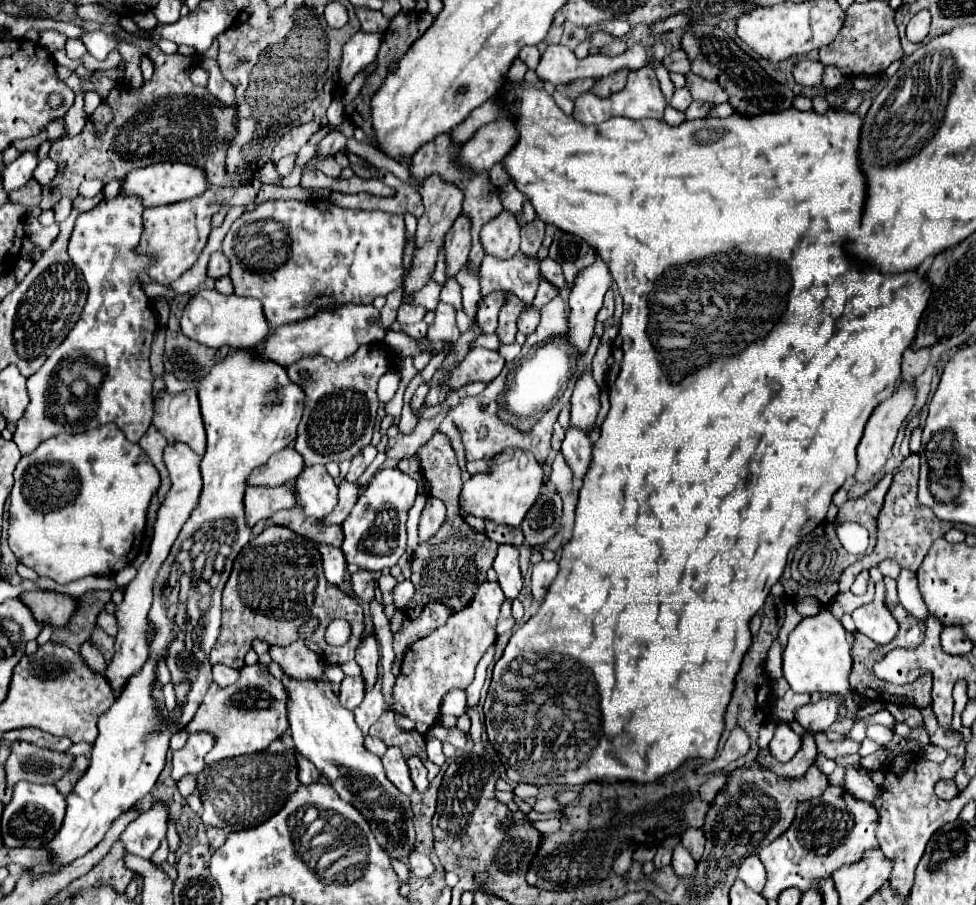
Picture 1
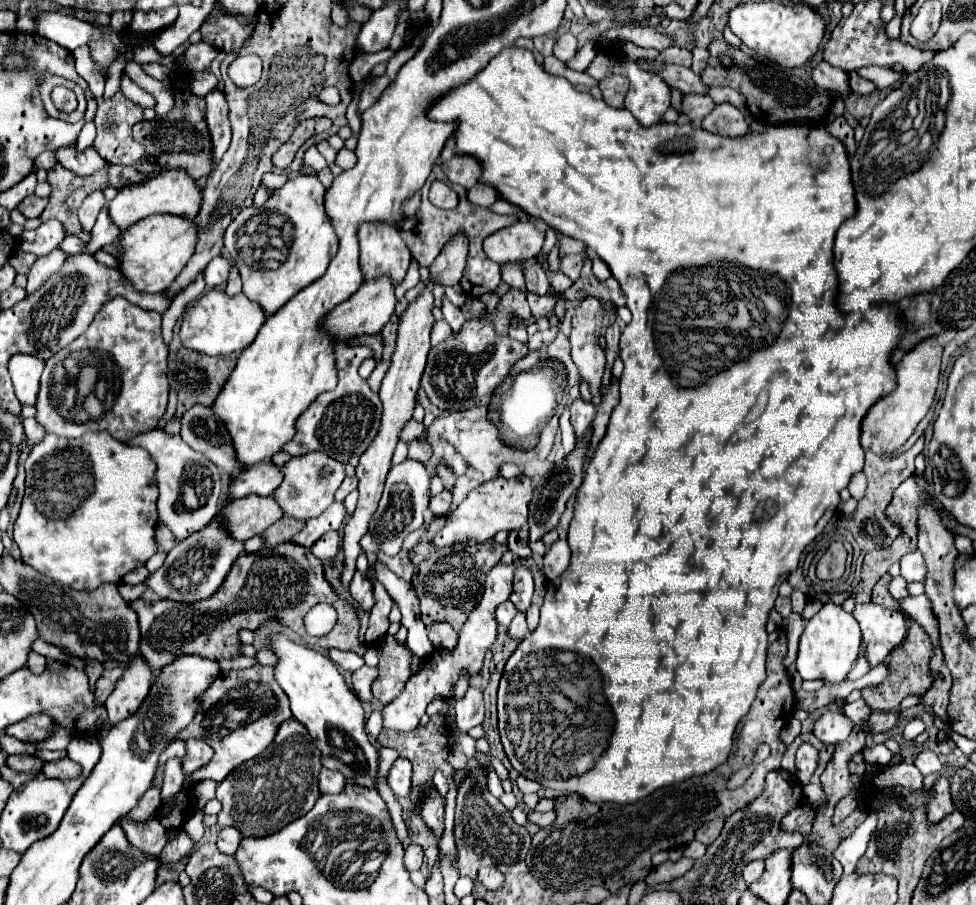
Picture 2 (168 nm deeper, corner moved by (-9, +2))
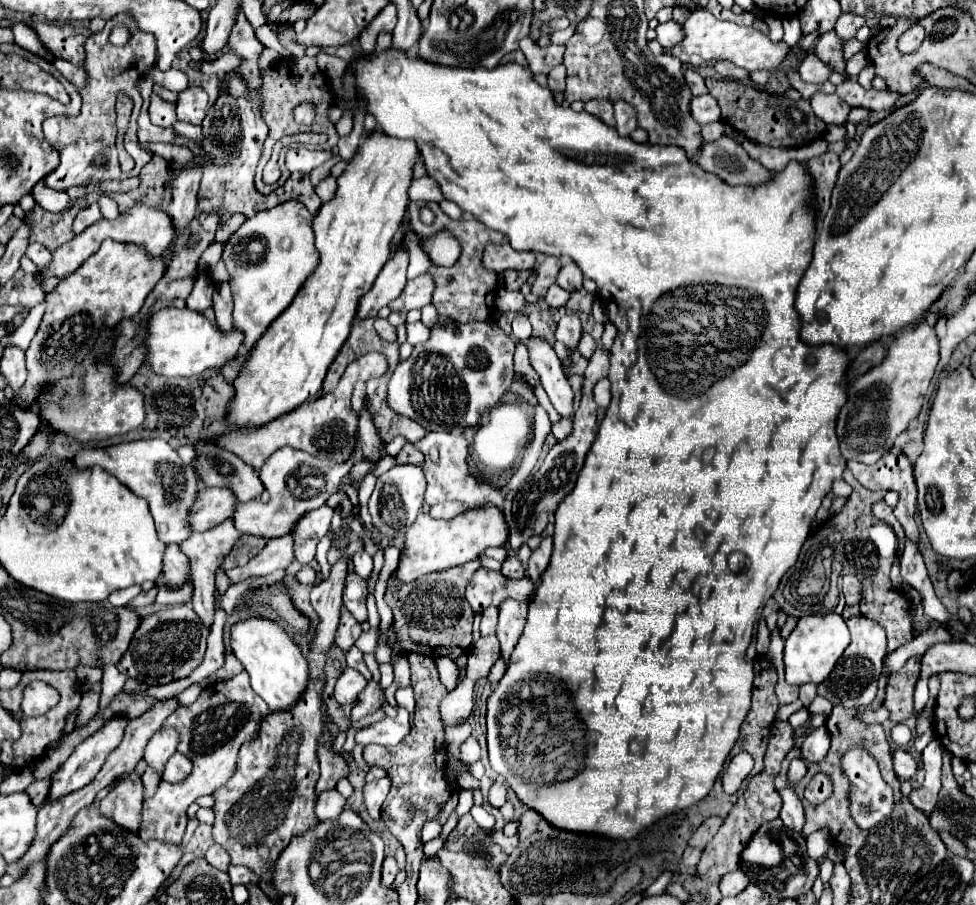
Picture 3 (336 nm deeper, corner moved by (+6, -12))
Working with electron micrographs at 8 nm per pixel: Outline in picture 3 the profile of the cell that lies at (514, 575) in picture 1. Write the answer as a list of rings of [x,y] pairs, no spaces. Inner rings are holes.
[[[506,598],[500,606],[500,618],[498,618],[498,628],[496,628],[496,636],[500,640],[500,648],[502,648],[502,656],[508,662],[522,630],[526,624],[526,610],[528,604],[526,602],[518,602],[512,598]]]

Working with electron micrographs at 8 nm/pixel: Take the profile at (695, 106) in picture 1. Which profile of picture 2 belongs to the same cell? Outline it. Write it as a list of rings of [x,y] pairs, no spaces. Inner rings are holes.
[[[717,104],[717,108],[709,116],[705,116],[703,130],[731,138],[739,138],[751,132],[749,124],[745,122],[745,116],[731,104]]]

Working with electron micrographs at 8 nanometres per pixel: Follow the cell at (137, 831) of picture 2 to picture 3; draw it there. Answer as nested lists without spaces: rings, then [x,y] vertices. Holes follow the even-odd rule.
[[[124,774],[120,784],[100,802],[100,812],[130,834],[138,834],[142,822],[142,792],[140,776]]]

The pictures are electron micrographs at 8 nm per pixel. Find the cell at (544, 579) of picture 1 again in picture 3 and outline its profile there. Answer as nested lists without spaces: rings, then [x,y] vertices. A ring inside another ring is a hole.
[[[548,536],[542,540],[542,544],[532,552],[528,560],[528,576],[532,578],[534,584],[540,584],[540,578],[550,564],[550,554],[552,554],[552,538]]]

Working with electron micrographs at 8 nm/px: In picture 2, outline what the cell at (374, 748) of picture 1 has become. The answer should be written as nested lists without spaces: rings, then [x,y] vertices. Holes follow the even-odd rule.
[[[381,748],[381,752],[379,752],[379,784],[377,784],[379,790],[391,790],[387,784],[387,772],[391,770],[391,766],[397,758],[399,758],[399,754],[395,750]]]

